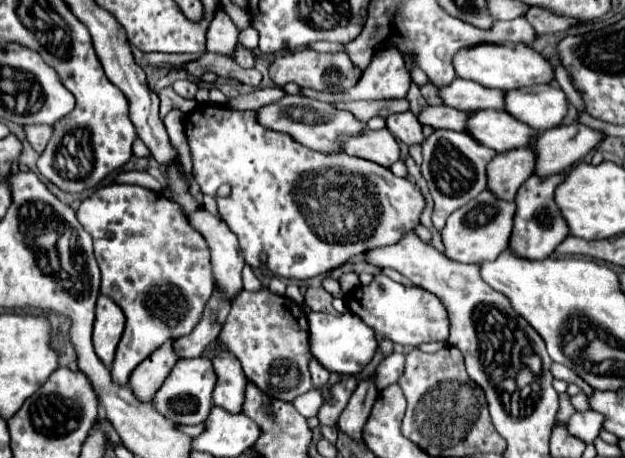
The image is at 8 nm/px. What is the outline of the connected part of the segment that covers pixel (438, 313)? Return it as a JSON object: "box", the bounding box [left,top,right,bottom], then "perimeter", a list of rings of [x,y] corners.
{"box":[343,273,449,347],"perimeter":[[[383,273],[375,275],[369,285],[357,285],[343,297],[347,309],[357,315],[365,325],[375,331],[377,341],[391,341],[399,345],[417,347],[429,341],[447,341],[449,337],[449,319],[443,303],[437,295],[431,295],[419,287],[405,287],[385,277]]]}

